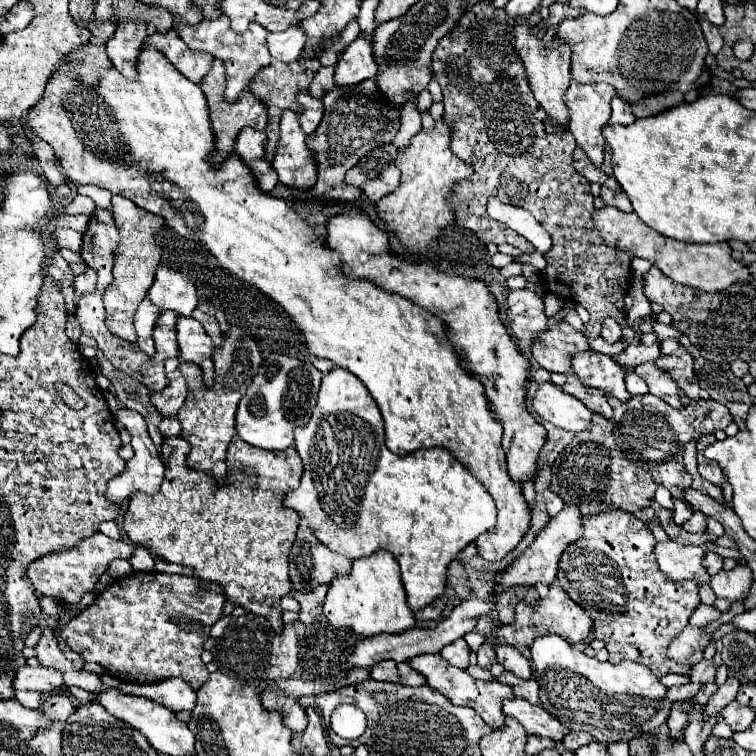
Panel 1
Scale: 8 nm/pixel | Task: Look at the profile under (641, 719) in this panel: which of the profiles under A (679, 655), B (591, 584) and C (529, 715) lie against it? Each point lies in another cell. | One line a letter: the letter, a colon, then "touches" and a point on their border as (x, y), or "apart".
A: apart
B: touches (637, 663)
C: touches (554, 716)

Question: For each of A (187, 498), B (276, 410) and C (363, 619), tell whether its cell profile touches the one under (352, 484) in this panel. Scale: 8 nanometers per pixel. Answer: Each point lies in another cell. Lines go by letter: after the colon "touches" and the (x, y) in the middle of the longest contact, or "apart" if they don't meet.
A: touches (298, 483)
B: touches (311, 412)
C: touches (399, 571)

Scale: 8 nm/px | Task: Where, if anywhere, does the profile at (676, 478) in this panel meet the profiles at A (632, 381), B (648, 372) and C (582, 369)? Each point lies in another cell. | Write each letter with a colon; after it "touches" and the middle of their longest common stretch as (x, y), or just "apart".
A: touches (639, 395)
B: touches (664, 401)
C: touches (619, 399)

